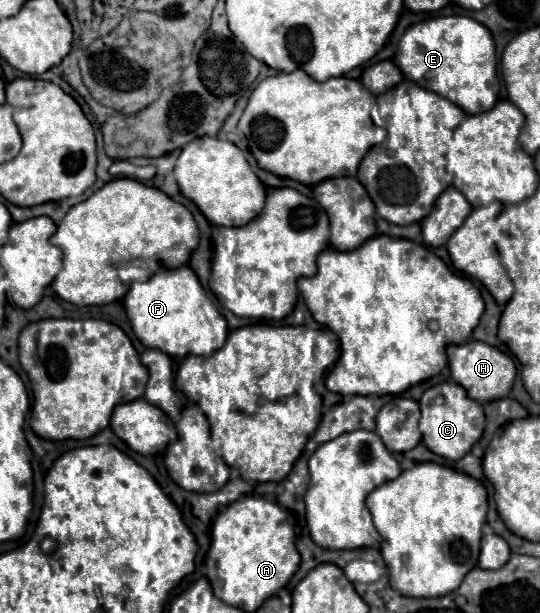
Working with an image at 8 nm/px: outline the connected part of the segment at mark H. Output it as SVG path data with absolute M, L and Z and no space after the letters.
M470 338L464 344L452 344L452 346L448 346L446 352L448 352L450 372L452 372L454 382L464 386L472 400L482 404L482 402L490 402L490 400L508 396L508 392L514 384L514 378L516 378L516 364L508 354L504 354L502 350L498 350L486 342L474 340L474 338Z

